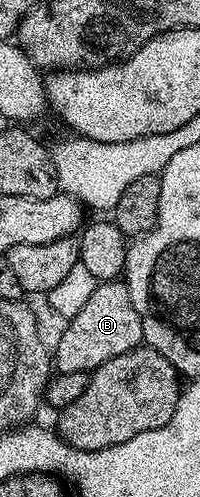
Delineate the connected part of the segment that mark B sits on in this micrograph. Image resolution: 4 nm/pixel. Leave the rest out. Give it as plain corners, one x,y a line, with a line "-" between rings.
121,279
97,284
95,291
91,291
91,299
83,303
79,315
68,318
66,325
69,326
62,331
57,350
51,353
52,368
59,373
89,373
107,363
107,359
115,359
115,355
123,355
143,342
141,316
135,311
129,289

